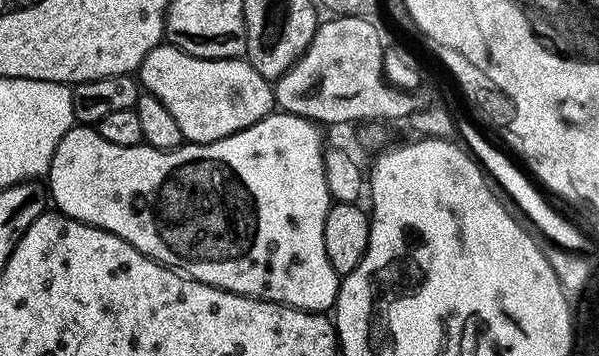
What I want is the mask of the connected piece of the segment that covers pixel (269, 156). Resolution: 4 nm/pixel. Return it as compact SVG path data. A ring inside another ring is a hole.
M272 112L257 124L216 142L187 142L182 146L176 146L174 150L158 150L157 147L146 144L138 146L109 144L109 140L105 140L105 136L101 136L94 125L76 124L57 146L45 182L49 187L50 201L58 213L101 228L105 232L113 232L113 236L121 236L121 240L133 244L133 248L157 260L162 266L169 266L172 270L182 272L186 277L195 278L198 282L241 296L260 298L266 302L280 302L286 306L312 312L327 312L334 307L339 295L341 275L333 268L329 260L329 252L325 252L325 220L331 211L333 199L329 184L326 182L325 145L323 146L321 131L323 130L309 119L284 112Z

